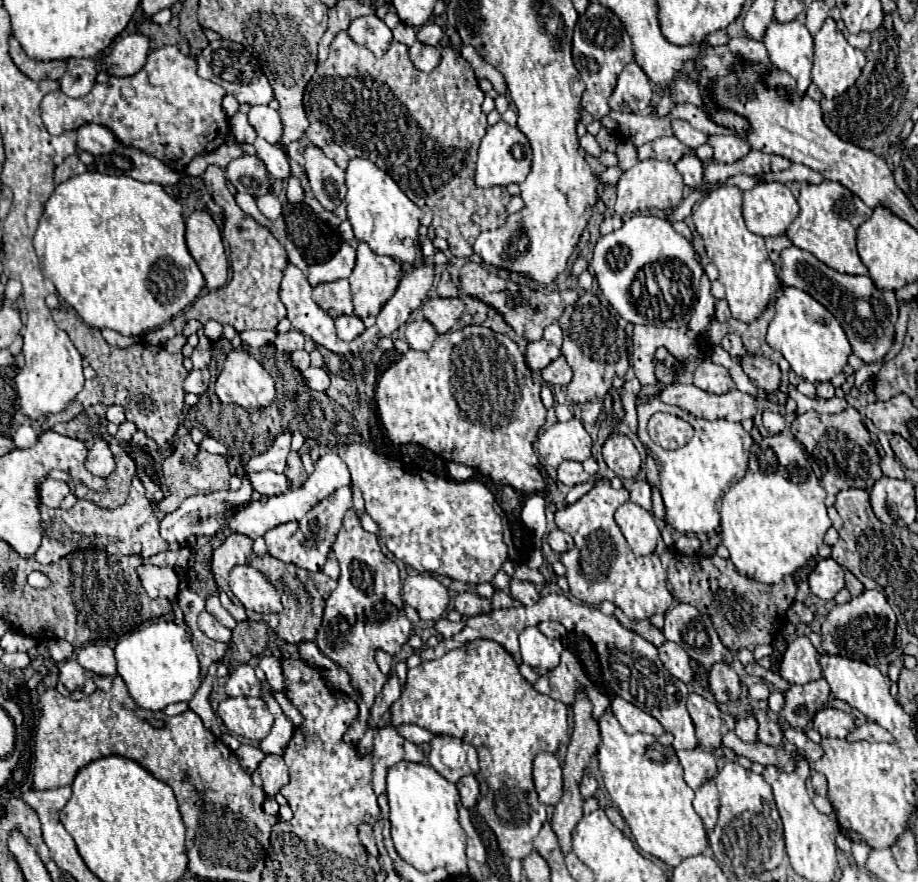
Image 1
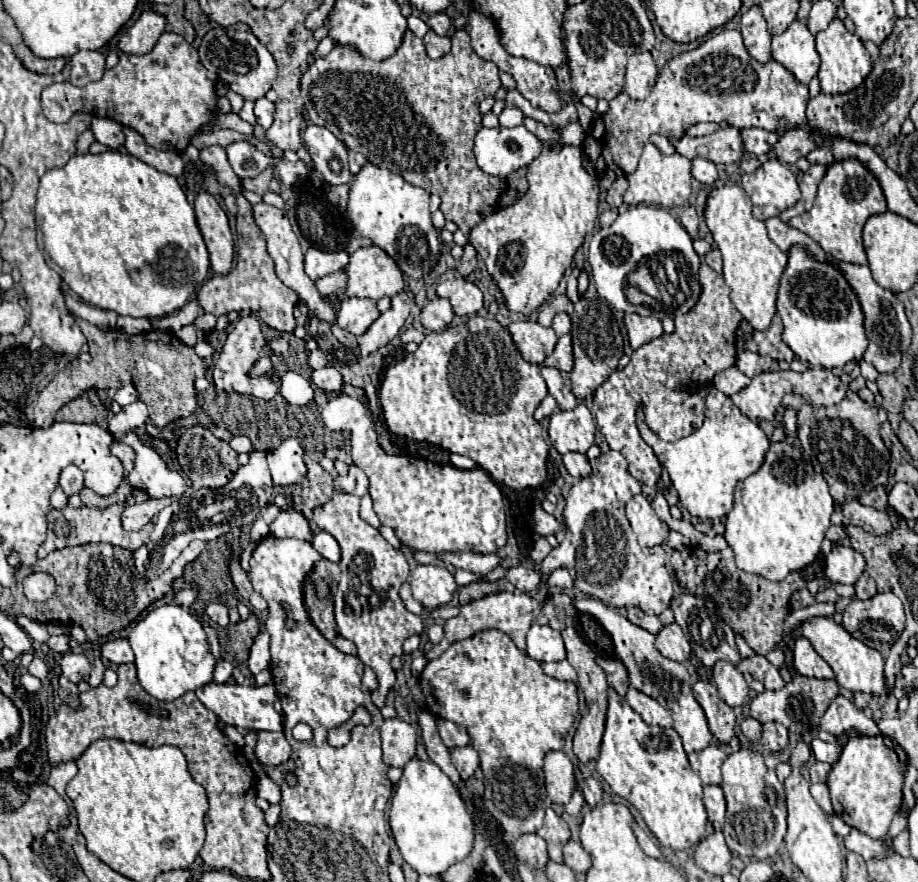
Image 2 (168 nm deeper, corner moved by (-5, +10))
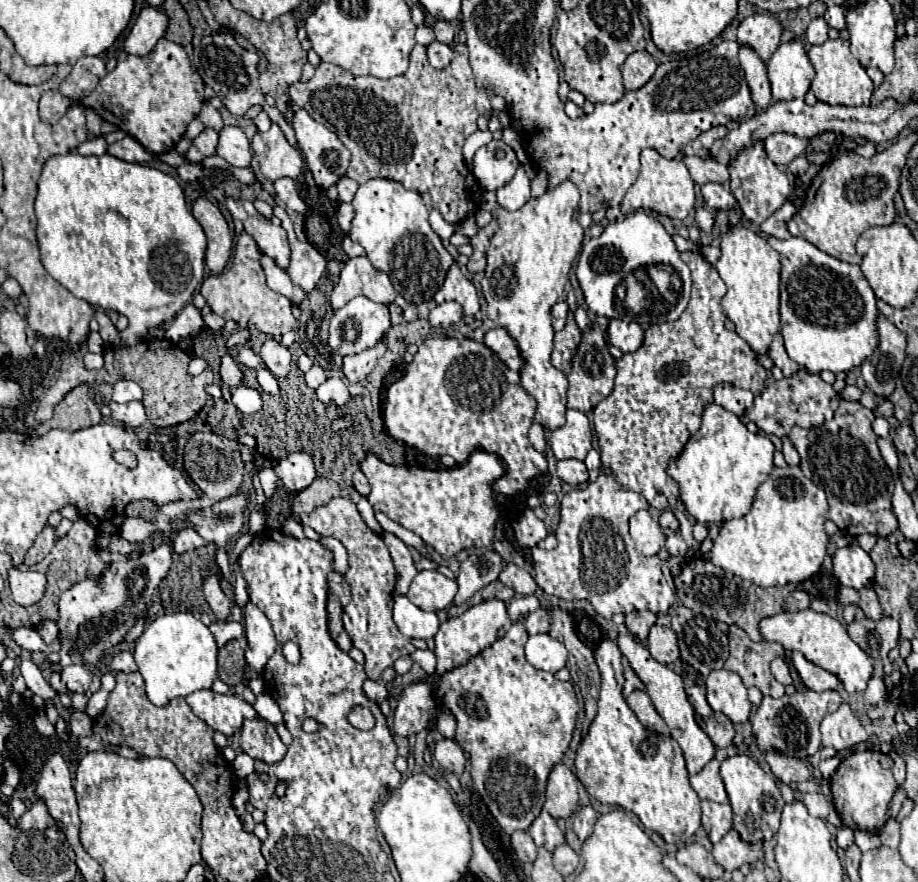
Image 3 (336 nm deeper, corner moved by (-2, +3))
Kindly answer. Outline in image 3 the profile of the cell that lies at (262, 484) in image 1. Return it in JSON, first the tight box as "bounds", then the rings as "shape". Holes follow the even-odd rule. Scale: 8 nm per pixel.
{"bounds":[271,453,317,493],"shape":[[[291,453],[283,459],[271,461],[271,467],[277,473],[279,481],[283,483],[283,487],[295,493],[309,487],[317,477],[313,459],[307,453]]]}

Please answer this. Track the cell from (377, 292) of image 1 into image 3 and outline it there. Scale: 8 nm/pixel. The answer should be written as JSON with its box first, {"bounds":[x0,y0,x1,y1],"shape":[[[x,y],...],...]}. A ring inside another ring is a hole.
{"bounds":[331,257,397,309],"shape":[[[355,257],[345,261],[341,269],[341,279],[331,293],[331,307],[339,309],[357,295],[389,305],[395,301],[397,293],[385,271],[375,269],[367,257]]]}

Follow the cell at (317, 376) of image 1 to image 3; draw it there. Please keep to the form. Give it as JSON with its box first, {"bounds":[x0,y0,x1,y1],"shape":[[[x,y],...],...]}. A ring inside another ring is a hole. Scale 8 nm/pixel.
{"bounds":[317,377,349,405],"shape":[[[331,377],[327,379],[323,385],[317,387],[317,397],[325,403],[325,405],[345,405],[347,399],[349,399],[349,391],[347,391],[347,385],[339,379],[339,377]]]}

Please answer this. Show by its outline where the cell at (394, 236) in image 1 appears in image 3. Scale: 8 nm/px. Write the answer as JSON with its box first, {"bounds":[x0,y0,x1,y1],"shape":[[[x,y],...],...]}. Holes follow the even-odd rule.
{"bounds":[349,179,453,301],"shape":[[[369,179],[359,185],[351,201],[355,217],[349,237],[359,243],[369,261],[383,269],[395,291],[407,301],[429,299],[445,281],[453,257],[443,247],[439,235],[429,225],[429,211],[417,191],[407,191],[401,183],[389,179]]]}

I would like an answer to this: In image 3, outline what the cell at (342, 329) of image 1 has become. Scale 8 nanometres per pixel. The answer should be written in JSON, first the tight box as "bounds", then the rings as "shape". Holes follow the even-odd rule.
{"bounds":[329,295,391,355],"shape":[[[363,295],[351,299],[345,307],[337,309],[333,319],[331,319],[331,327],[329,327],[329,347],[333,351],[337,351],[339,355],[355,355],[361,353],[369,347],[373,347],[387,331],[389,331],[391,323],[389,323],[389,309],[387,305],[375,303]]]}

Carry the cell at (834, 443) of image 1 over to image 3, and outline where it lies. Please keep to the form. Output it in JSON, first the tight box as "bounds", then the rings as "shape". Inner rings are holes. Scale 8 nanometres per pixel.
{"bounds":[789,401,897,539],"shape":[[[841,401],[829,423],[811,429],[793,427],[789,433],[789,439],[801,457],[801,471],[825,491],[829,501],[829,519],[847,537],[871,533],[885,539],[897,531],[897,517],[891,509],[893,479],[877,449],[877,435],[871,429],[873,419],[873,411],[865,409],[861,403]]]}

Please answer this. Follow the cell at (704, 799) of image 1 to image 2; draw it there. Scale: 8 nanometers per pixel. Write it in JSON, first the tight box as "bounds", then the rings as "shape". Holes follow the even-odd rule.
{"bounds":[704,786,726,830],"shape":[[[704,786],[704,806],[708,812],[708,822],[720,830],[726,816],[726,800],[720,786]]]}

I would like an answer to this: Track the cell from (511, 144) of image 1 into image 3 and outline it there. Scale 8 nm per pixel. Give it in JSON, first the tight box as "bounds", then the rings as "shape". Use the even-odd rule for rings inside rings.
{"bounds":[473,141,519,191],"shape":[[[489,141],[473,157],[473,175],[483,189],[495,191],[509,183],[519,167],[515,151],[503,141]]]}

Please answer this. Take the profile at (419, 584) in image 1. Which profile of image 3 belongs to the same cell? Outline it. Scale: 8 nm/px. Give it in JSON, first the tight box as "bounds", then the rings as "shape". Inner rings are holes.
{"bounds":[409,571,457,611],"shape":[[[419,571],[409,589],[409,601],[423,611],[447,609],[457,593],[457,583],[439,571]]]}

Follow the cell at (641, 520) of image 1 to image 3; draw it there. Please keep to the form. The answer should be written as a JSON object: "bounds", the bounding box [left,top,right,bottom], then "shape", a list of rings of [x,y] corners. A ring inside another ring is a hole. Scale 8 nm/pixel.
{"bounds":[629,511,665,555],"shape":[[[637,511],[629,519],[629,533],[643,555],[657,555],[665,545],[665,533],[649,511]]]}

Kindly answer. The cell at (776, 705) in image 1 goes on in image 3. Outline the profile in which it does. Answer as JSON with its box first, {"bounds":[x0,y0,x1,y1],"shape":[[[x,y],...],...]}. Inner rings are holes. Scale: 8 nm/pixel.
{"bounds":[725,627,785,697],"shape":[[[729,627],[729,659],[725,661],[727,671],[735,671],[745,687],[755,685],[763,695],[783,697],[785,687],[771,675],[769,663],[775,657],[785,655],[779,643],[759,641],[753,643],[747,633],[739,627]]]}

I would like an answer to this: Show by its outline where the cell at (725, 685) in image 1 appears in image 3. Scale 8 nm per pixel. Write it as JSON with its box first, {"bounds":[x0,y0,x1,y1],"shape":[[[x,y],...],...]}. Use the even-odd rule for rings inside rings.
{"bounds":[707,669,751,723],"shape":[[[719,669],[707,677],[707,701],[713,711],[725,713],[733,723],[745,723],[751,713],[747,689],[737,673]]]}

